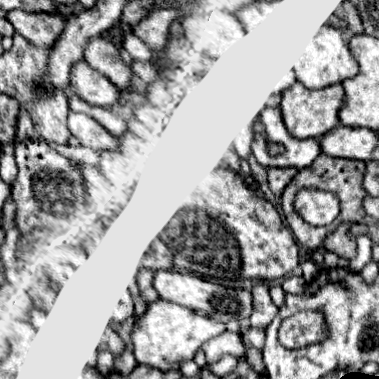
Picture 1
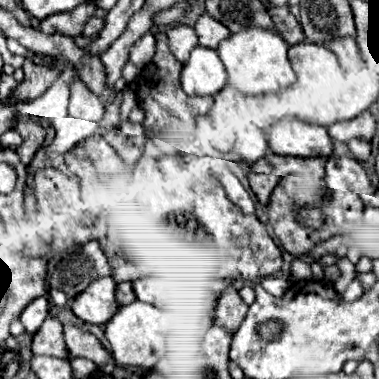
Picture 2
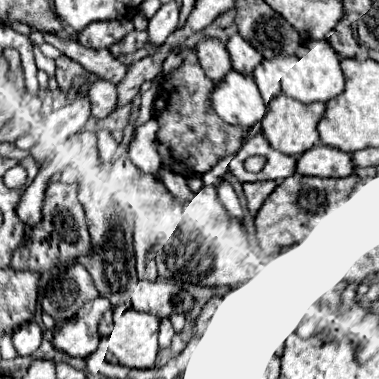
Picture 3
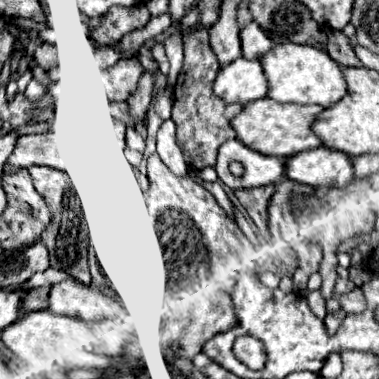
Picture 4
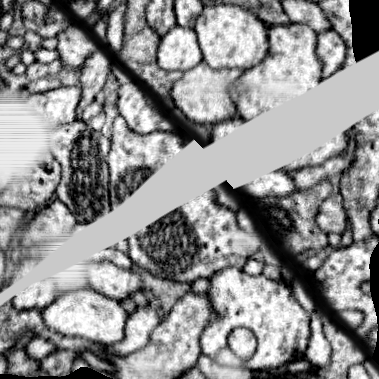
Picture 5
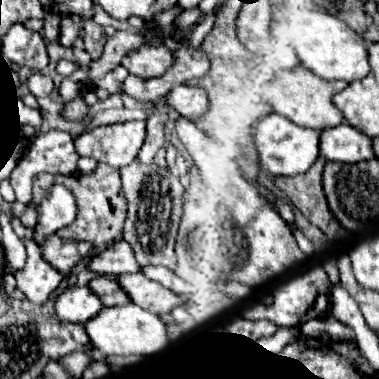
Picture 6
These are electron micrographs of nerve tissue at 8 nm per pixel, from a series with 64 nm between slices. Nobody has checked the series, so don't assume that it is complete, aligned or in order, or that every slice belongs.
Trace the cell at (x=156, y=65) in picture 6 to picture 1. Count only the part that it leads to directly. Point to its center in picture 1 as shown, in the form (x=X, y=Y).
(x=97, y=89)

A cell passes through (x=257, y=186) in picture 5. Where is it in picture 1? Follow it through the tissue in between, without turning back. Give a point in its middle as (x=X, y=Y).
(x=362, y=144)

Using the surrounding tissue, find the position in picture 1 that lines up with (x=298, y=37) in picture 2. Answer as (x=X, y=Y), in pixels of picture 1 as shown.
(x=357, y=29)

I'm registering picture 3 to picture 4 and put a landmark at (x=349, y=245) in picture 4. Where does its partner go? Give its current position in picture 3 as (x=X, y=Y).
(x=372, y=277)

